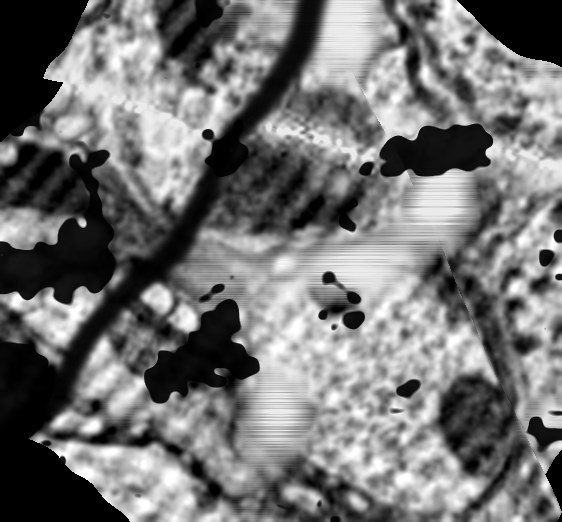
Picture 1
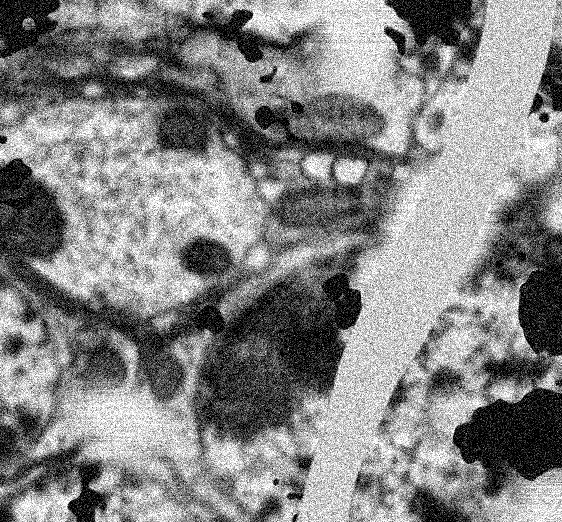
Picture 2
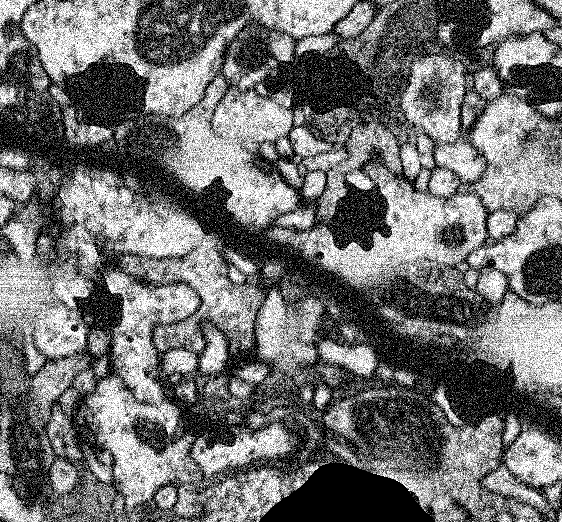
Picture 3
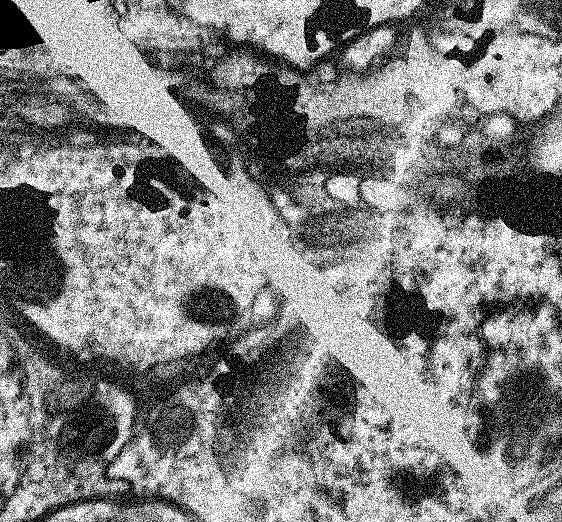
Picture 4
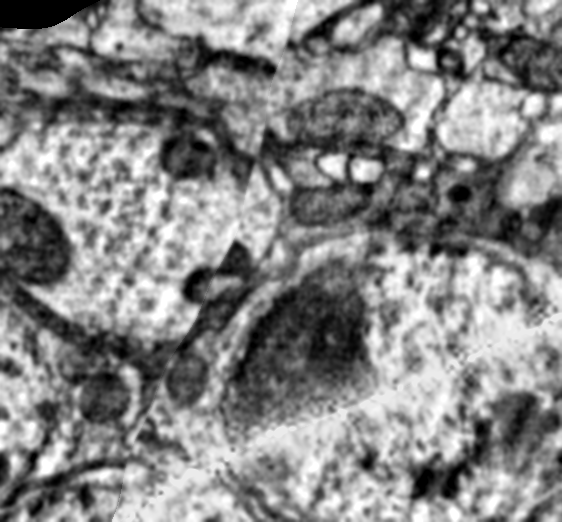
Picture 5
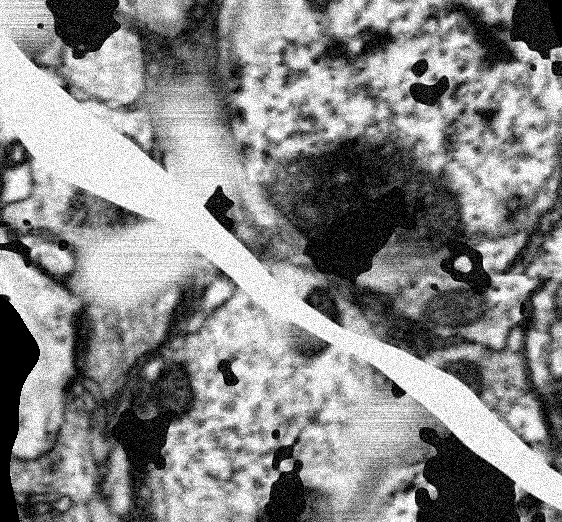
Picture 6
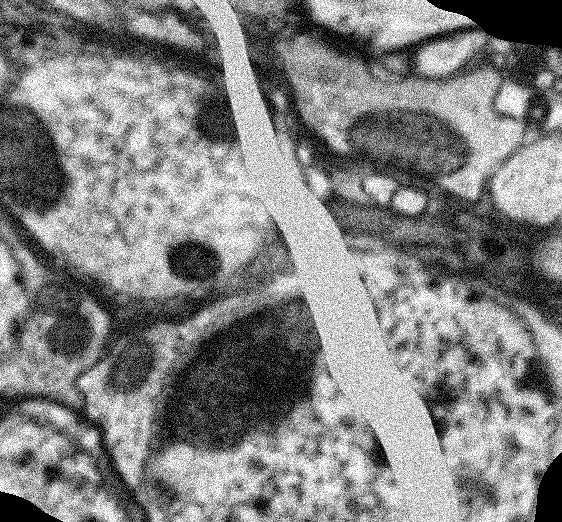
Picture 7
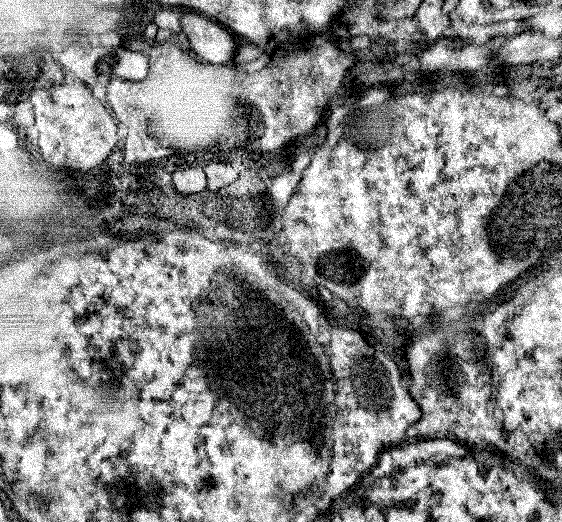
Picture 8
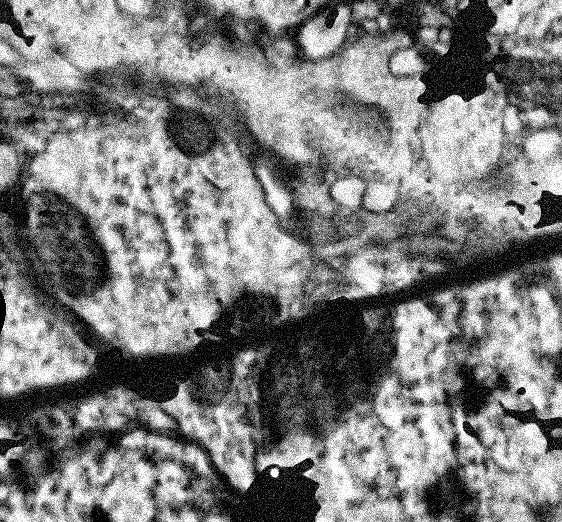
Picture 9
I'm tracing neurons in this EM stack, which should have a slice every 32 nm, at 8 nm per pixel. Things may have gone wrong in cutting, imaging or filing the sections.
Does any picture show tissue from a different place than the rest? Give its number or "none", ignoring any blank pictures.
3

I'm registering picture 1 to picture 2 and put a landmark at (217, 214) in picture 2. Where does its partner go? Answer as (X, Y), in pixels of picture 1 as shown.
(302, 324)

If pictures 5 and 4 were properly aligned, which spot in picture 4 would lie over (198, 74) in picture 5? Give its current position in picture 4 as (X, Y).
(223, 63)

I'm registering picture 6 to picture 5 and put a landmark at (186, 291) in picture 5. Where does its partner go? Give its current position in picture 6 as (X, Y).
(318, 349)

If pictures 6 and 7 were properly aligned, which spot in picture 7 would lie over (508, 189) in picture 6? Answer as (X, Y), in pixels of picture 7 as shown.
(185, 491)

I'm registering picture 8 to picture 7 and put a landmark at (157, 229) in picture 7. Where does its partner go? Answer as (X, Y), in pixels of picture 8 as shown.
(385, 246)

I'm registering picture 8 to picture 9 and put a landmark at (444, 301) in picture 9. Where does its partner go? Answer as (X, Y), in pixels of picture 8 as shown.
(108, 336)

